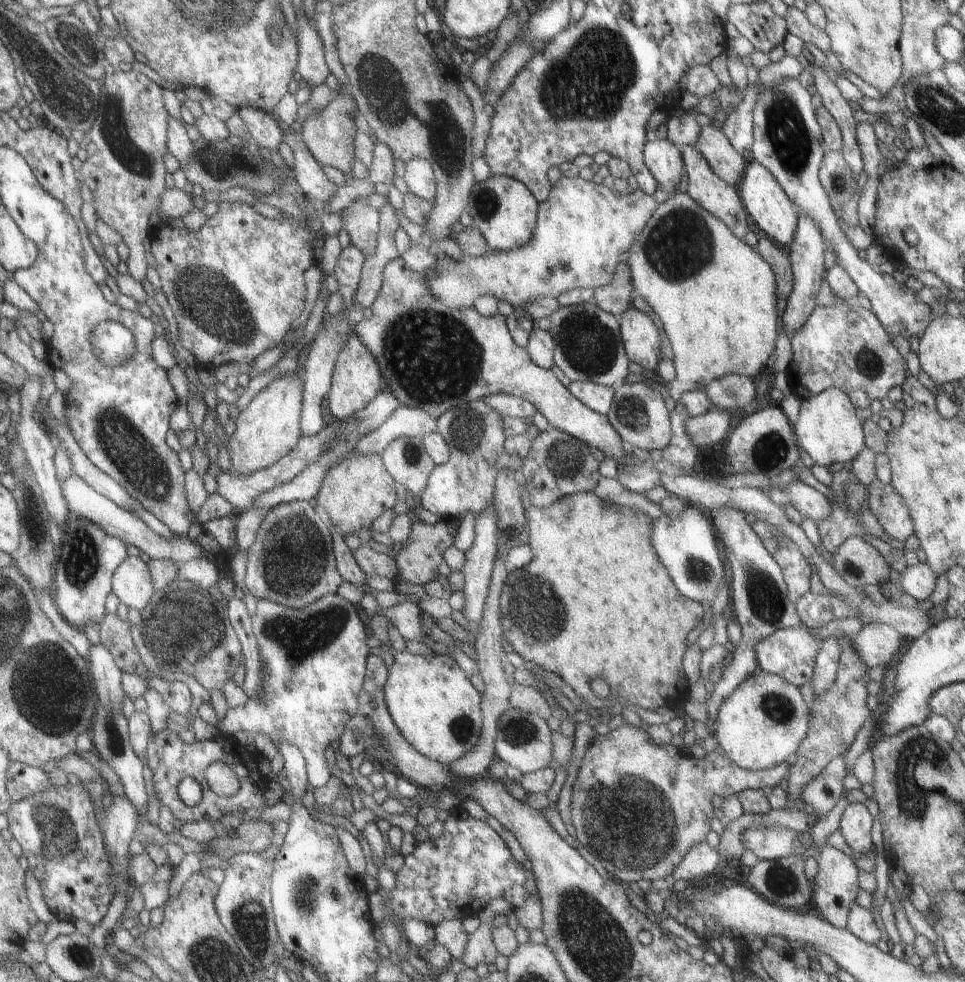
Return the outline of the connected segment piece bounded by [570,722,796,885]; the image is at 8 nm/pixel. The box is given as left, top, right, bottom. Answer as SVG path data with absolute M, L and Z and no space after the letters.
M624 722L605 735L594 737L582 758L570 804L575 837L604 866L604 870L624 885L640 879L653 881L666 878L690 848L705 840L711 831L710 822L715 817L712 806L714 795L726 798L746 788L756 790L764 786L781 786L794 762L796 753L779 765L764 770L746 770L716 750L708 752L704 758L694 758L691 754L685 756L672 741L657 745L644 728Z

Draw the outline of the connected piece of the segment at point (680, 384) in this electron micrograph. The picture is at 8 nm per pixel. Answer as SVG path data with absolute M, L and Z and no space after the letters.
M677 193L676 196L659 204L654 214L648 220L648 224L642 228L640 236L636 236L636 240L632 242L632 248L628 250L628 270L632 276L632 288L634 288L634 296L640 296L648 302L648 306L658 315L664 327L666 336L672 346L672 358L674 358L674 368L676 370L676 378L664 387L666 394L672 396L674 402L679 402L681 394L691 389L703 389L710 382L727 374L739 374L756 379L766 368L767 361L776 351L776 341L781 327L783 316L779 315L778 302L780 296L776 292L776 276L772 266L768 264L757 250L751 248L744 239L739 239L728 230L728 226L718 220L716 216L712 216L710 212L706 212L695 200L692 200L687 194Z

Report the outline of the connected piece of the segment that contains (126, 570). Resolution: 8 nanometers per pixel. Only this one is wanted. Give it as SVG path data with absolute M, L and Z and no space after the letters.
M129 556L115 576L114 594L129 609L146 610L152 604L158 590L149 562Z

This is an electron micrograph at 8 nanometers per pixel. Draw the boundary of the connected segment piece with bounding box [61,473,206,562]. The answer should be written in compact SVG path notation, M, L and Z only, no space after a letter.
M72 473L68 480L64 480L61 483L63 484L66 500L74 515L86 518L86 520L92 520L94 524L100 524L110 536L120 537L122 540L127 541L128 544L132 544L148 554L152 559L180 562L196 558L202 559L206 556L199 541L194 541L192 538L188 538L187 535L179 535L178 533L175 534L176 536L172 536L172 538L156 533L144 520L140 519L133 512L122 508L111 498L100 494L84 478L80 478L80 476Z

